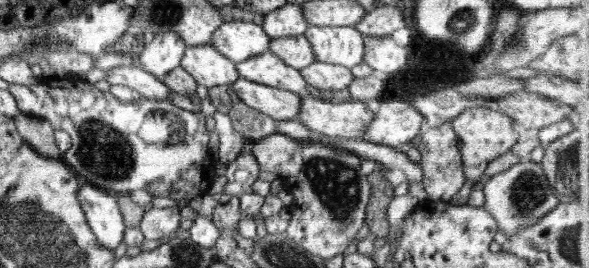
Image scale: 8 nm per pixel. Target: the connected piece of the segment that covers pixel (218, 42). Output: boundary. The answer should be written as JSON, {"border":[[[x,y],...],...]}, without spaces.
{"border":[[[235,20],[223,22],[214,32],[211,44],[235,64],[260,55],[269,49],[269,35],[261,25]]]}

